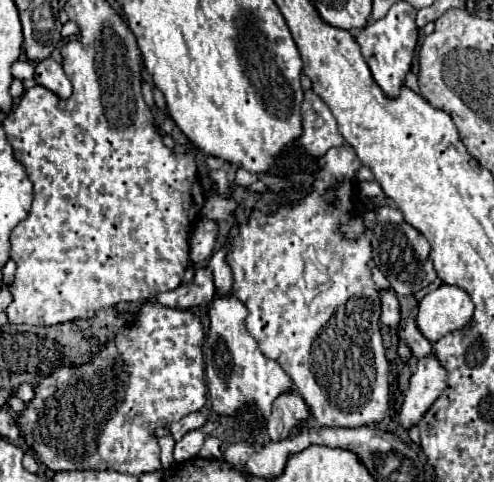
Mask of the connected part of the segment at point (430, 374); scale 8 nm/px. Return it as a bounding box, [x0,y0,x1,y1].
[400,351,448,429]

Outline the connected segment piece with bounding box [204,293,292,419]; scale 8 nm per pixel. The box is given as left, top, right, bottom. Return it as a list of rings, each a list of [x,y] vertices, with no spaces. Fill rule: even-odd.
[[[216,293],[210,305],[210,331],[204,343],[204,359],[206,359],[206,383],[212,399],[212,407],[222,415],[238,415],[242,407],[256,405],[266,419],[270,415],[270,405],[278,393],[292,389],[290,377],[282,371],[282,367],[268,359],[260,349],[254,337],[246,331],[244,319],[248,315],[246,305],[236,295],[220,295]]]

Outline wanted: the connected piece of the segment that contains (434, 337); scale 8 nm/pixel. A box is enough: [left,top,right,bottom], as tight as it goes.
[416,285,474,343]

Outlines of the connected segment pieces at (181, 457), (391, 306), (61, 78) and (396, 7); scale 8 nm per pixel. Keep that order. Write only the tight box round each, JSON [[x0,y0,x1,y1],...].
[[174,429,206,463],[380,291,400,335],[34,57,72,99],[356,1,418,97]]

